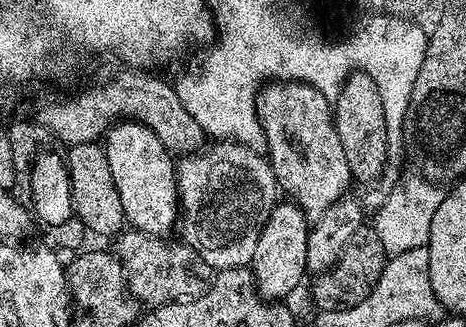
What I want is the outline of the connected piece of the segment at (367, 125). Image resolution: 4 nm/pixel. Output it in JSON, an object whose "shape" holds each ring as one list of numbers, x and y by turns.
{"shape":[[358,71,349,74,341,91,333,99,335,130,341,135,341,148,356,182,374,183,386,163,386,125,377,88,369,75]]}

